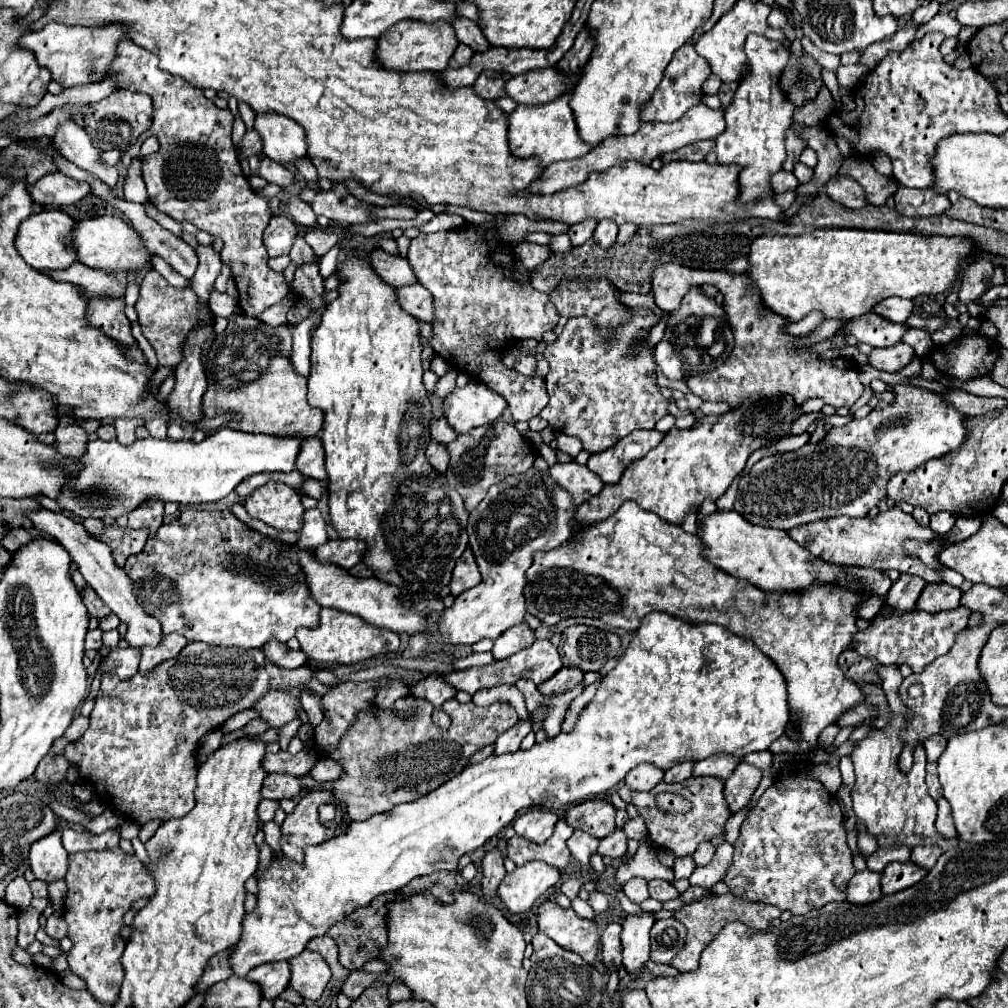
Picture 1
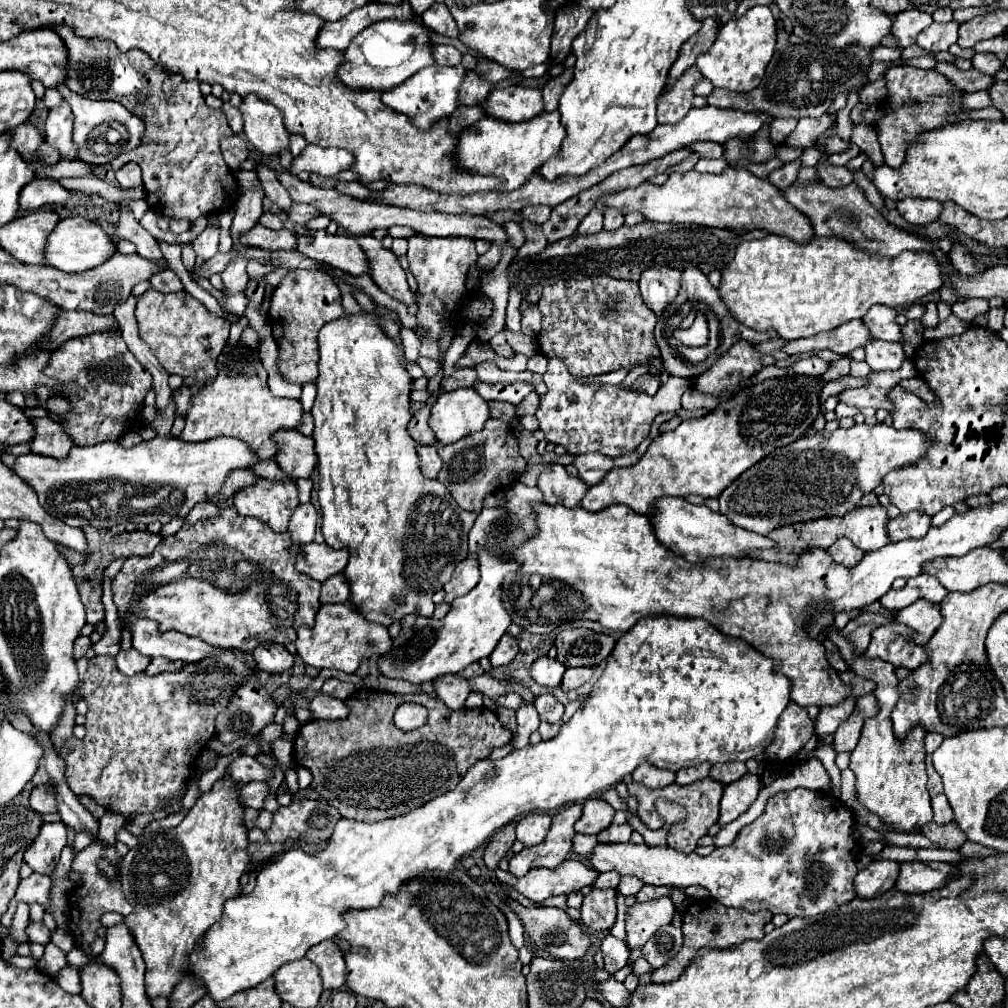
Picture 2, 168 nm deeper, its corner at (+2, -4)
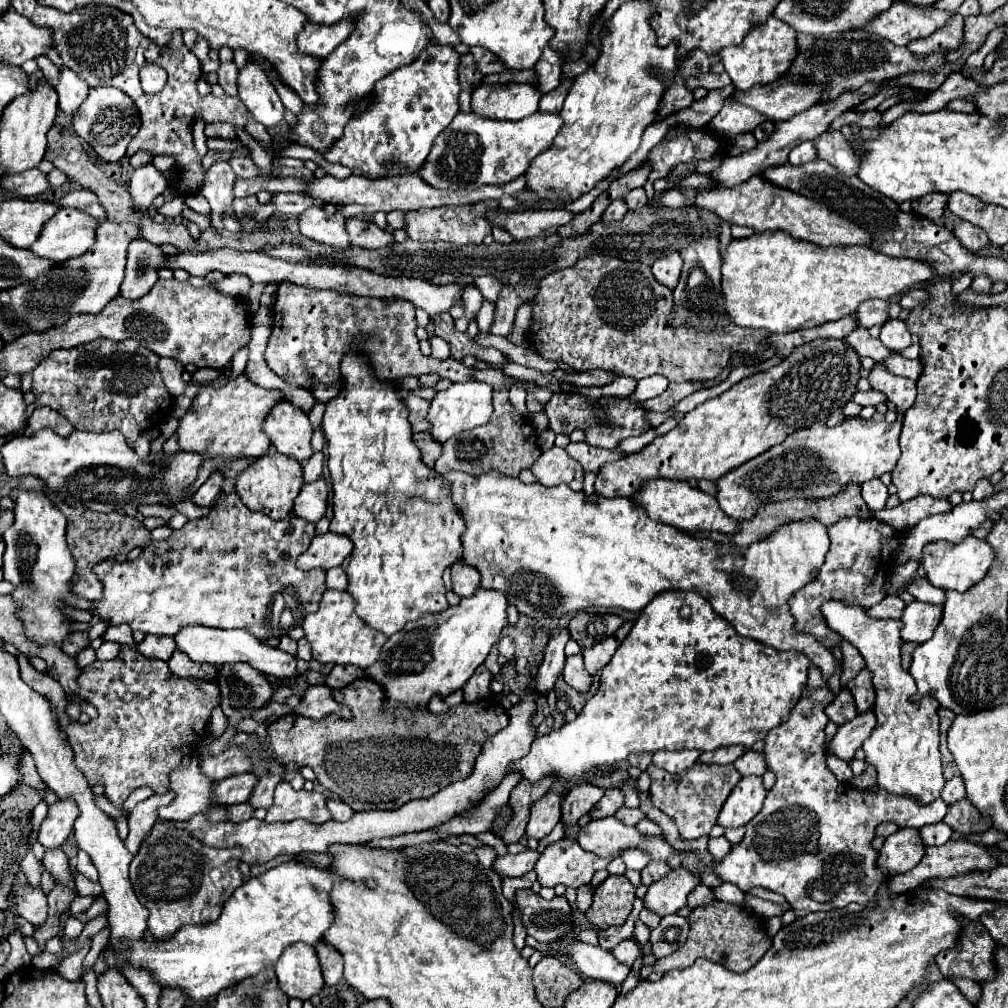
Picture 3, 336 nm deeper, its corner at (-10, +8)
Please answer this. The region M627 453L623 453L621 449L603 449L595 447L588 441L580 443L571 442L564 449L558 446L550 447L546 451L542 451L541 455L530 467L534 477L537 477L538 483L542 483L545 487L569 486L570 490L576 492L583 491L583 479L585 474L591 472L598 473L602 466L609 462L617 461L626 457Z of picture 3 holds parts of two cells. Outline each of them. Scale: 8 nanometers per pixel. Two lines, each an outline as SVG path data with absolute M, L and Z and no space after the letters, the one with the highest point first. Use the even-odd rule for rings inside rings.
M588 441L571 442L565 447L565 450L567 450L567 454L578 461L578 464L582 465L585 473L590 471L598 473L599 469L607 463L627 456L627 453L623 453L621 449L603 449L593 446Z
M550 447L530 467L538 483L545 487L569 486L570 490L583 491L585 471L576 459L567 454L565 448Z

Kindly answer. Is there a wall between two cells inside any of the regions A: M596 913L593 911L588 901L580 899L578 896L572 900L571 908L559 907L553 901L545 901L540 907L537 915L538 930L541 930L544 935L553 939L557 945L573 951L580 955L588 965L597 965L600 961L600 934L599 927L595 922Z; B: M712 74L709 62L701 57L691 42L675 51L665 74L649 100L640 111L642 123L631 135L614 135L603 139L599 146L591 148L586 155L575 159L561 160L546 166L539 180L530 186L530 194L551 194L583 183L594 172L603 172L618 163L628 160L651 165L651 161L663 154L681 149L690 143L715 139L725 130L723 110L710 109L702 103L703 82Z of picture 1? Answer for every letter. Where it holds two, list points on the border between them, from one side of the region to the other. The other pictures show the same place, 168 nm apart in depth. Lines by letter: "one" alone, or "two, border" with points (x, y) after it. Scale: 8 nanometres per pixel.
A: two, border (571, 908), (581, 916), (594, 921)
B: two, border (701, 103), (694, 104), (676, 120), (642, 122)

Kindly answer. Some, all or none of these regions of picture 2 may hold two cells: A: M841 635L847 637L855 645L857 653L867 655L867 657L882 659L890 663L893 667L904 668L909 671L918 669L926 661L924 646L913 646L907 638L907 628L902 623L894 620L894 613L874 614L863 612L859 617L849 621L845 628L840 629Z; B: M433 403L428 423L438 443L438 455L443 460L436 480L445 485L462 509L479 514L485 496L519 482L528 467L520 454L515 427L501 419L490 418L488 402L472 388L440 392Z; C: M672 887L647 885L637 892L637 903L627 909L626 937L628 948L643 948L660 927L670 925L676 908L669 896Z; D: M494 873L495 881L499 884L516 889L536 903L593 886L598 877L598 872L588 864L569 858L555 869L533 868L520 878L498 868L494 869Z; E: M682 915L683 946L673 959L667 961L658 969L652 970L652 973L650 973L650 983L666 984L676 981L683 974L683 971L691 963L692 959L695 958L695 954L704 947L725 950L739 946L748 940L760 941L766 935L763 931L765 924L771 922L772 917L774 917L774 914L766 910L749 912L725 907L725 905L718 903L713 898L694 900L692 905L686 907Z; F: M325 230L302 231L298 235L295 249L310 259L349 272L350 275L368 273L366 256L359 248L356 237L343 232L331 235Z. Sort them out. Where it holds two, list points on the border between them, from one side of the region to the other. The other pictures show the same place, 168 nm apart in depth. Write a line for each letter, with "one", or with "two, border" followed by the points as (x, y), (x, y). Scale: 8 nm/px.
A: two, border (893, 620), (879, 624), (869, 634), (870, 639), (864, 653)
B: two, border (489, 417), (480, 430), (459, 438), (454, 442), (438, 444)
C: two, border (668, 896), (664, 895), (637, 902)
D: one
E: one
F: one

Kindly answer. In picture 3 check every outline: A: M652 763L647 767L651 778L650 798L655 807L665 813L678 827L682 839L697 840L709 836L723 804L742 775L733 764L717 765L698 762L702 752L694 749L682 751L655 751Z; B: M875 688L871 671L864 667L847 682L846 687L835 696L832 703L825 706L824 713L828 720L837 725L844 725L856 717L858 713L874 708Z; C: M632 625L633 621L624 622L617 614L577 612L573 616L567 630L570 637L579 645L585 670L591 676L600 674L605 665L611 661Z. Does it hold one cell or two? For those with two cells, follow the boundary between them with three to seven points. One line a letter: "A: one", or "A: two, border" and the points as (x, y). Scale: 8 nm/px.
A: two, border (697, 762), (678, 773), (668, 772), (652, 764)
B: two, border (845, 688), (851, 693), (858, 712)
C: two, border (624, 622), (616, 631), (603, 640), (581, 650)

